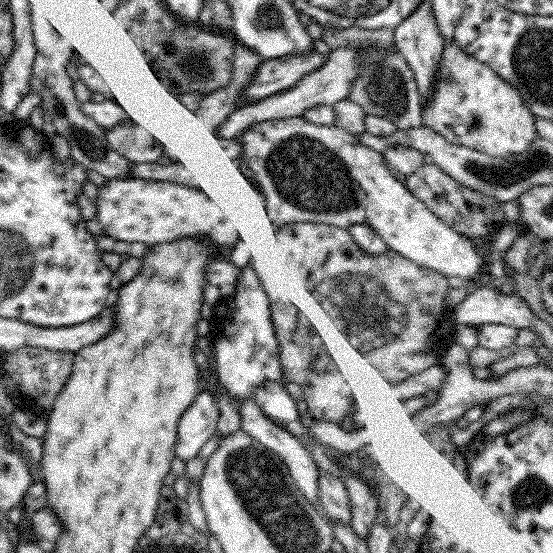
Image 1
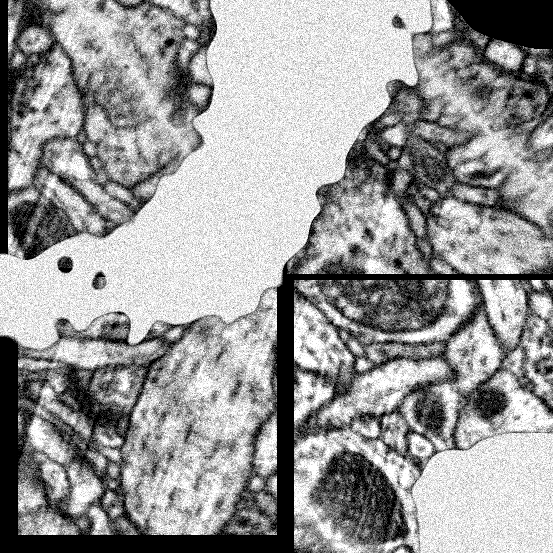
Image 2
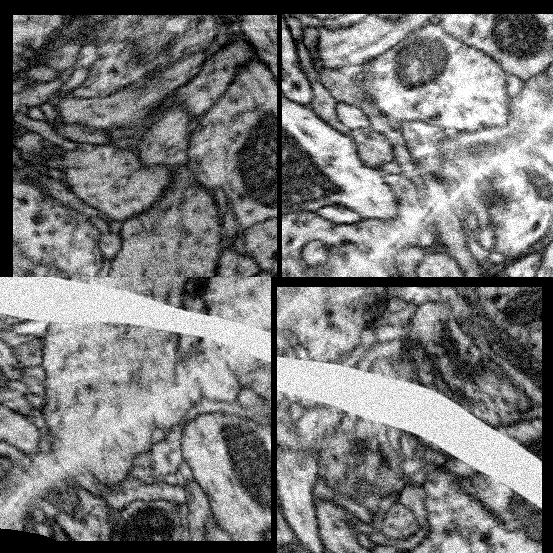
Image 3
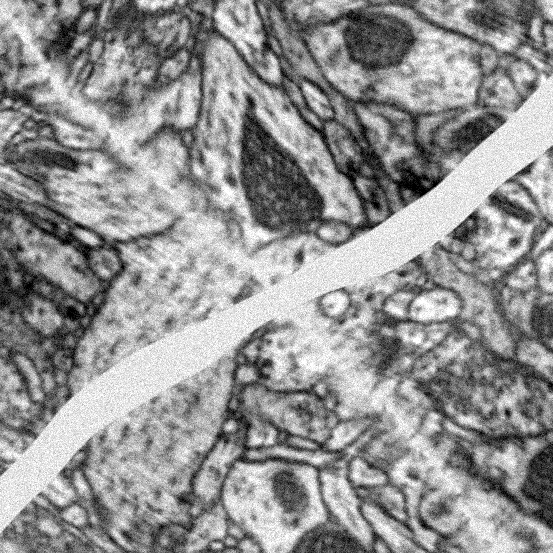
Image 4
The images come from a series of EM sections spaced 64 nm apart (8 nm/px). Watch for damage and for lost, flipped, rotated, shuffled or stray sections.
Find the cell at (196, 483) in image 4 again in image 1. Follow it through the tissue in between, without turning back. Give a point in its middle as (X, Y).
(198, 424)

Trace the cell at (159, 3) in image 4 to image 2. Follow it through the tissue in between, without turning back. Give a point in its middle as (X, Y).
(509, 58)

